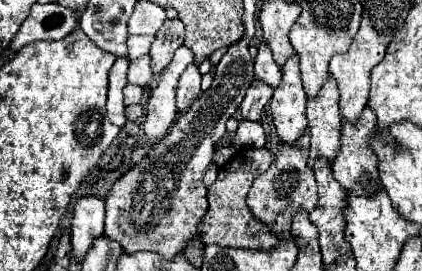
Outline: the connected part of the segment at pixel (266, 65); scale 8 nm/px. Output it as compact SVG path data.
M263 41L259 47L259 55L255 59L255 79L269 83L271 87L277 87L281 81L281 67L275 63L273 53L269 45Z

